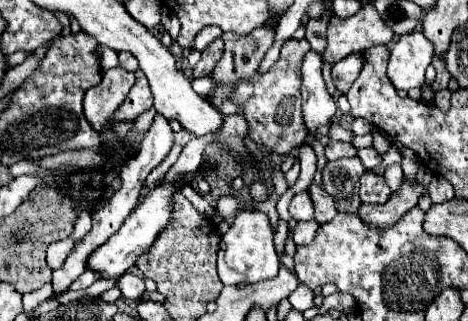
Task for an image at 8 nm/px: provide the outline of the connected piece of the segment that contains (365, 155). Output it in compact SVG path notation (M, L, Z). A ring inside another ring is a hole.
M369 147L369 149L359 149L357 155L359 155L361 163L365 165L365 169L375 169L375 167L381 163L381 155L379 155L373 147Z

